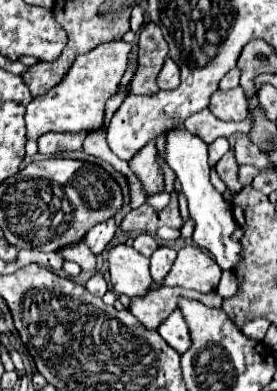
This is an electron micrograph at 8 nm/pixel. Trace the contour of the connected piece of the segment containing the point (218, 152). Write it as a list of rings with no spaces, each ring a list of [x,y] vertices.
[[[218,138],[208,146],[208,164],[210,168],[214,168],[218,164],[218,160],[230,150],[230,144],[226,138]]]

